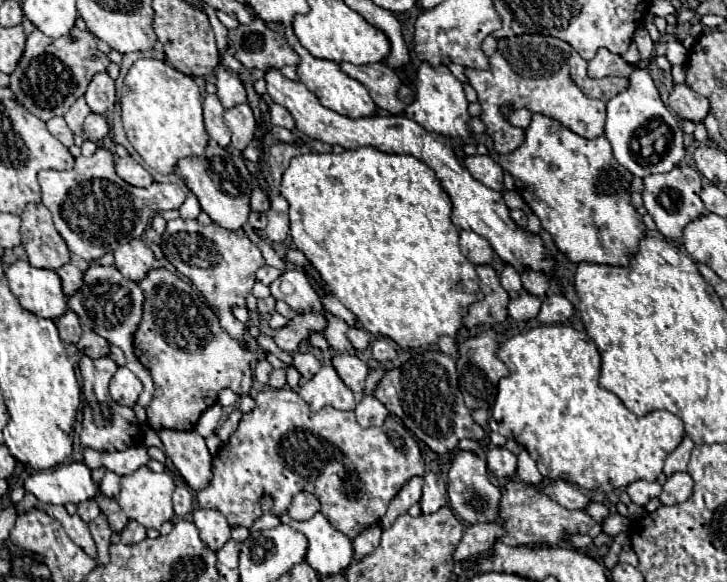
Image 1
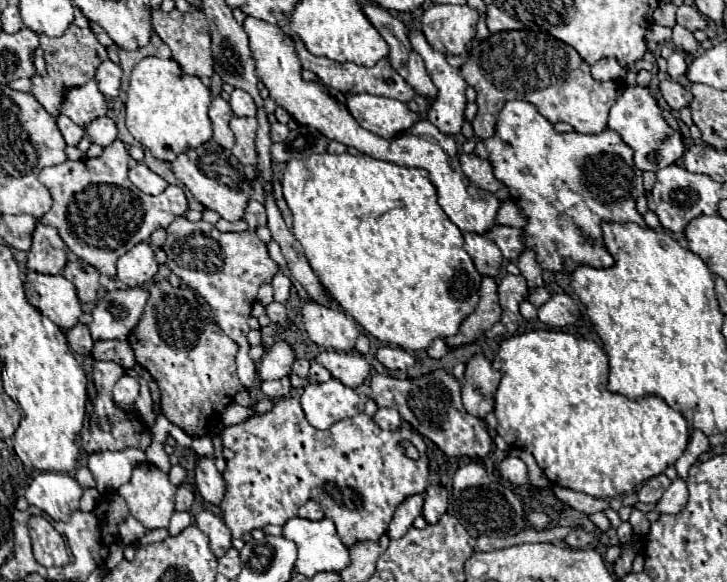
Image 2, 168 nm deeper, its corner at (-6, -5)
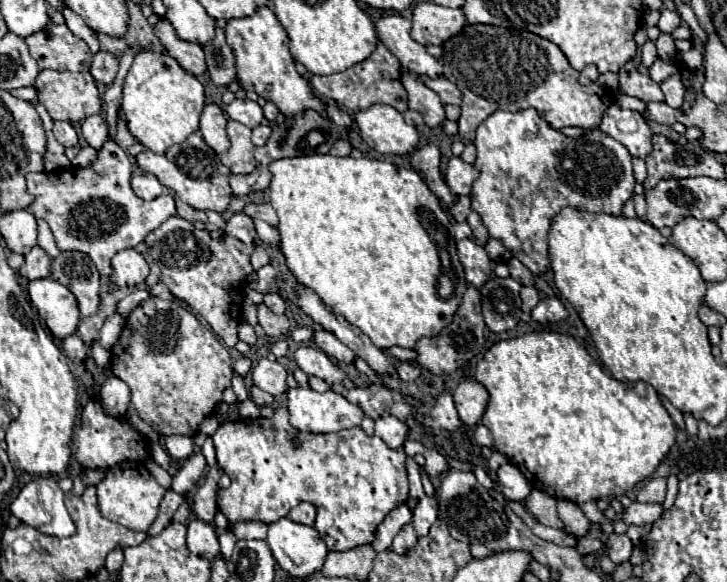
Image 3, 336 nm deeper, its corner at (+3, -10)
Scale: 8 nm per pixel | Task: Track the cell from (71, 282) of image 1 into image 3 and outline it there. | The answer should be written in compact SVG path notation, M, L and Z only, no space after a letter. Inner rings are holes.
M76 251L60 253L52 263L52 279L66 285L74 293L84 317L98 311L100 275L86 255Z

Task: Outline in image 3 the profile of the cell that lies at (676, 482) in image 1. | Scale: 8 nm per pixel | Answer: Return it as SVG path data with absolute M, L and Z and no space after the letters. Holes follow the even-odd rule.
M634 501L628 509L624 509L622 521L626 525L646 525L646 523L654 523L656 519L660 519L662 513L664 513L662 503L638 503L638 501Z

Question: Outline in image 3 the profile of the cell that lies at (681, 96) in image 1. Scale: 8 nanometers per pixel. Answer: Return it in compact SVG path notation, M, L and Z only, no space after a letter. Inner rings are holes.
M634 60L628 61L622 69L620 69L620 89L618 93L626 93L632 97L638 97L644 103L650 101L664 101L664 93L660 89L658 83L654 83L648 75L642 75L638 71L638 67L634 65Z

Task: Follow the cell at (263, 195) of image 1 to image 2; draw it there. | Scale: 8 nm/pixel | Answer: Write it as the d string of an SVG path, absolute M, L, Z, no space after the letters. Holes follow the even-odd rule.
M249 200L247 208L245 208L245 216L243 220L249 224L249 230L257 230L259 226L267 224L267 216L265 216L265 206L259 204L257 200Z

